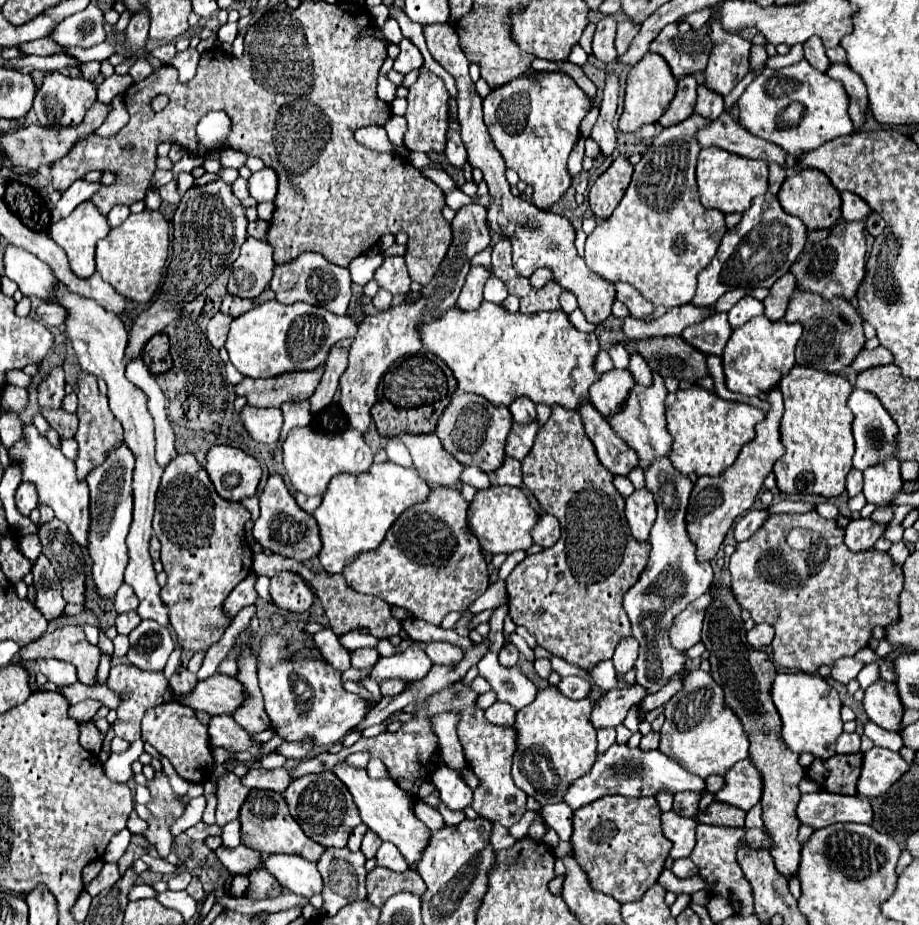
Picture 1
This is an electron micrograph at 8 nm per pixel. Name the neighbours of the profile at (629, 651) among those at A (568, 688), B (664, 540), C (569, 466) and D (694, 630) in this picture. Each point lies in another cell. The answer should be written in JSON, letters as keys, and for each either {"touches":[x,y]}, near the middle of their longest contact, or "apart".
{"A":"apart","B":{"touches":[638,650]},"C":{"touches":[618,643]},"D":"apart"}

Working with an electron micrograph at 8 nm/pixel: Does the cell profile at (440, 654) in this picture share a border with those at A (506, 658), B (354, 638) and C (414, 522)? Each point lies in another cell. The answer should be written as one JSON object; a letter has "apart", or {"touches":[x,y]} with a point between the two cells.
{"A":"apart","B":"apart","C":"apart"}

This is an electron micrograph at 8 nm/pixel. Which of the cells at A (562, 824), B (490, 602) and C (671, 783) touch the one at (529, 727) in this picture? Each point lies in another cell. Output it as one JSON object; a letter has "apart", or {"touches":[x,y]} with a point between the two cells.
{"A":{"touches":[552,803]},"B":"apart","C":{"touches":[580,775]}}

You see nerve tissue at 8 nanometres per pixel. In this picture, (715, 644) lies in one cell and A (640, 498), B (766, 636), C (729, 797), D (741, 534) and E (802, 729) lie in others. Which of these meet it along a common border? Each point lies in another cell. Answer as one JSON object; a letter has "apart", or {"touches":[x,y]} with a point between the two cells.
{"A":"apart","B":{"touches":[749,643]},"C":{"touches":[760,777]},"D":"apart","E":{"touches":[780,718]}}

